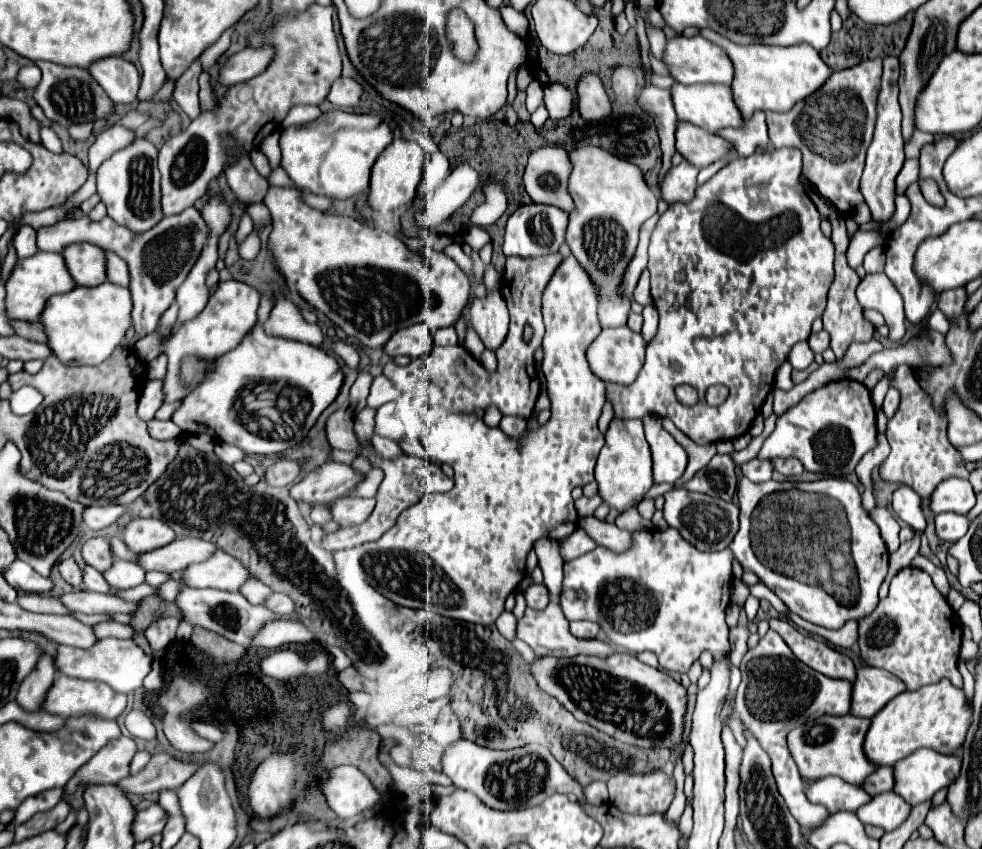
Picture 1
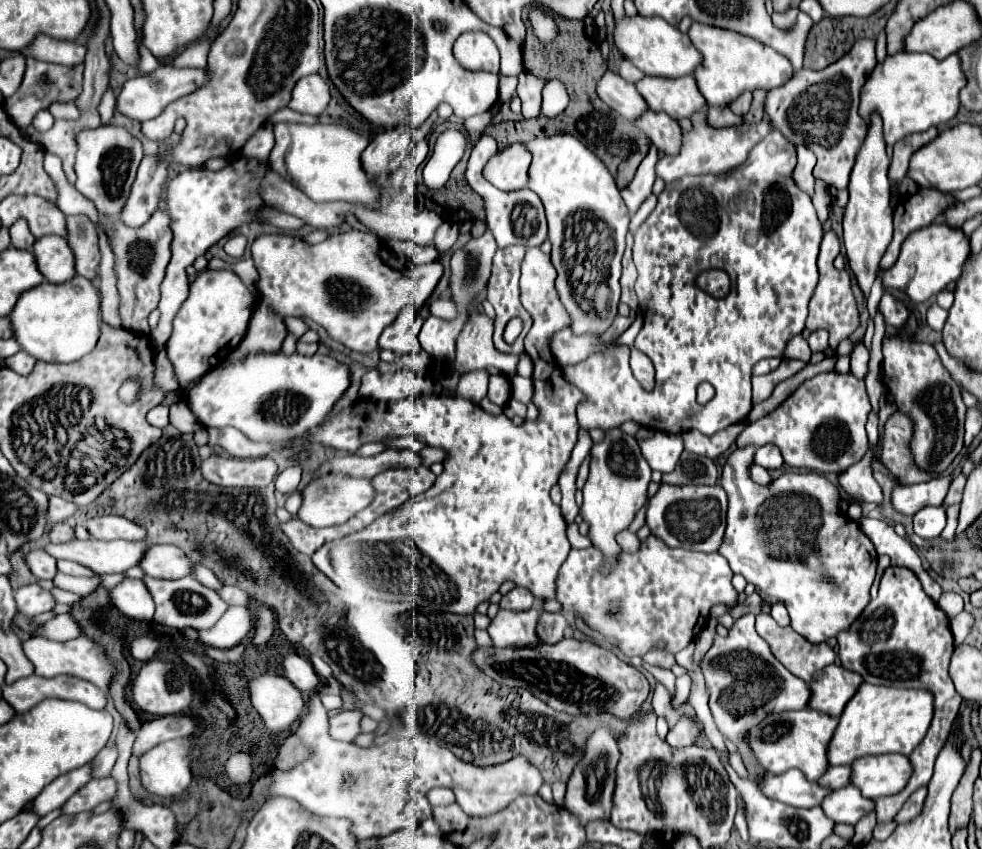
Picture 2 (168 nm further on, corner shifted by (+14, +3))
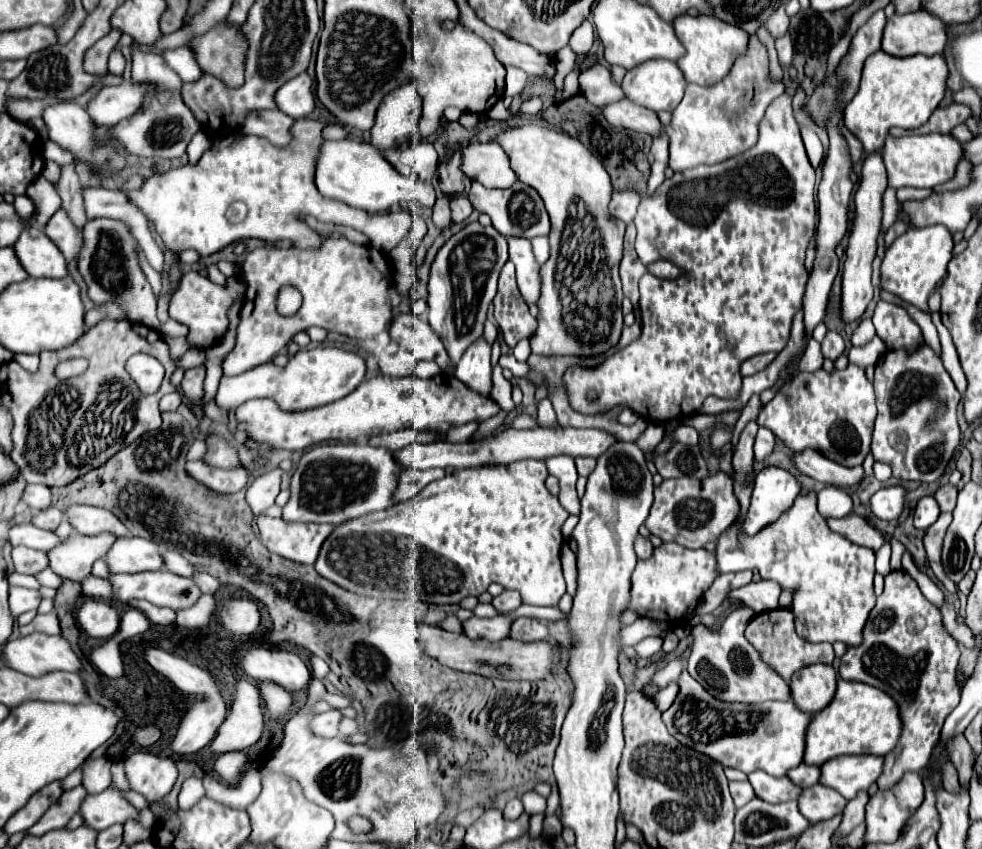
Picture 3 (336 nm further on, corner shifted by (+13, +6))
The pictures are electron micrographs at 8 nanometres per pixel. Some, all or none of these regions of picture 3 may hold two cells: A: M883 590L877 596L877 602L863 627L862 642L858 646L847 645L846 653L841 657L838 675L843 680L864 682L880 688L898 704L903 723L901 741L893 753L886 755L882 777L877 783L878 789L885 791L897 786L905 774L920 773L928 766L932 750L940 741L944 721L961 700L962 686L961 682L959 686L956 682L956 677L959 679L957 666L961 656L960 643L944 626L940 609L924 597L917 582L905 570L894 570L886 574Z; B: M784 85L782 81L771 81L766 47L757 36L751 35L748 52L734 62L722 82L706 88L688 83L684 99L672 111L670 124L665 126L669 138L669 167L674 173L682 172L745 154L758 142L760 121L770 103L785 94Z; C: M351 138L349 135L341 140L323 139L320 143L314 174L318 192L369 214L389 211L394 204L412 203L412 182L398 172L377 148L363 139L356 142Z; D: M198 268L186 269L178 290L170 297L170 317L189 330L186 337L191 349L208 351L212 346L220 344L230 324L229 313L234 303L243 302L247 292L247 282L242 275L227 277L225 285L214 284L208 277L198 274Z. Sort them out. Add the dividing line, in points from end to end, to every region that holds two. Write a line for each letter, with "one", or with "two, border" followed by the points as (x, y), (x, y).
A: one
B: one
C: one
D: one

